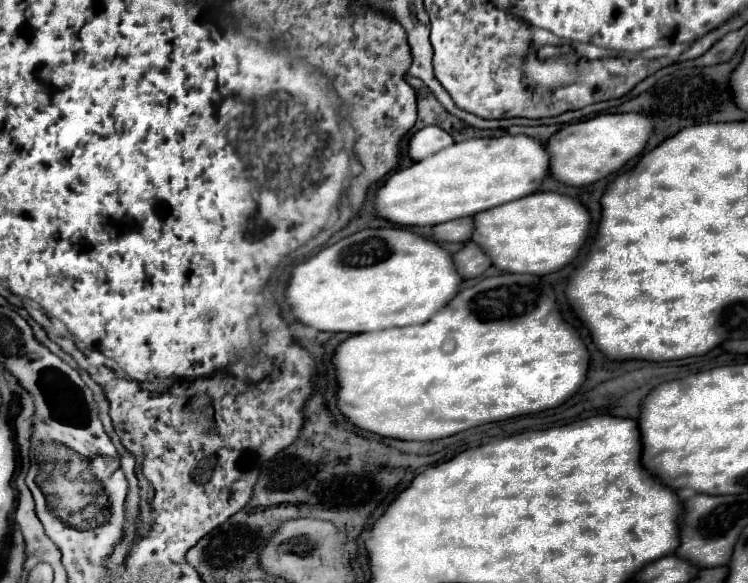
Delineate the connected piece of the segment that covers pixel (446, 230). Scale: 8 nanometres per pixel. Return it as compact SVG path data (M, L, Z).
M460 218L460 220L452 220L448 224L440 224L434 226L434 240L436 242L466 242L472 236L472 226L474 218Z

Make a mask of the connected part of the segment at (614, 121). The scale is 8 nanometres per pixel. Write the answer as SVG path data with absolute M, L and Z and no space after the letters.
M638 112L600 114L584 122L568 124L548 140L548 152L552 152L552 176L570 186L594 184L618 172L628 160L638 156L646 148L652 132L652 120Z

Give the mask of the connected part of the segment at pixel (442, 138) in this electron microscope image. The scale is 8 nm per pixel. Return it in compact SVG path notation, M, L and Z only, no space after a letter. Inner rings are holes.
M426 126L412 136L410 156L418 162L418 160L424 160L424 158L440 152L446 146L452 146L452 144L454 144L454 138L446 130L442 130L438 126Z

